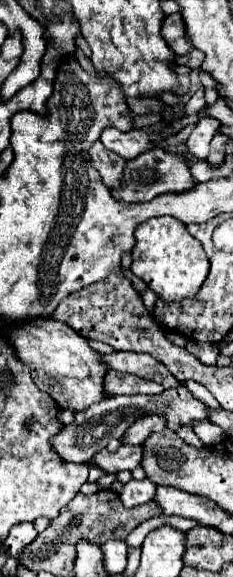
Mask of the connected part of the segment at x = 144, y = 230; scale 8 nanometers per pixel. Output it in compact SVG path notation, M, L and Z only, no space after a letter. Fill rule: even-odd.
M153 217L141 223L135 231L135 249L131 271L141 277L151 291L159 295L165 303L181 303L183 299L193 299L201 285L205 283L205 277L209 273L209 259L201 247L201 243L189 235L187 227L173 219L173 217Z

